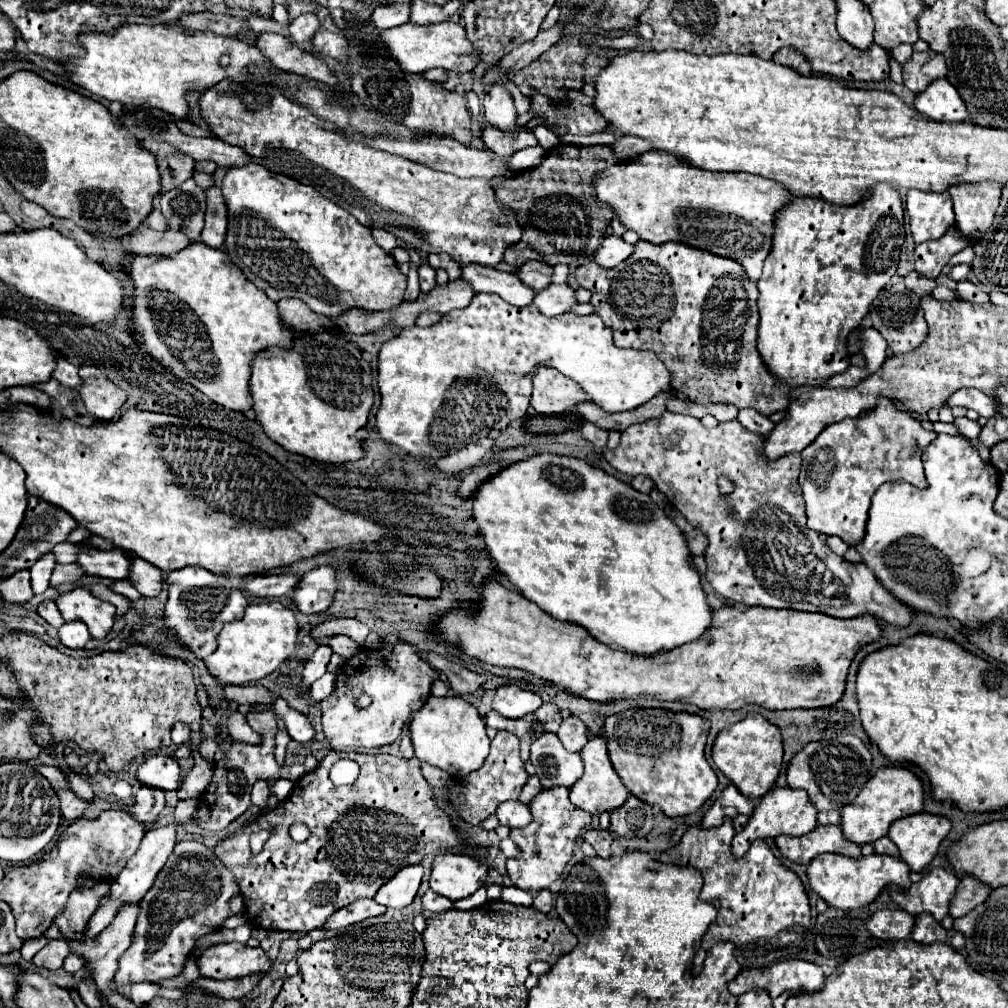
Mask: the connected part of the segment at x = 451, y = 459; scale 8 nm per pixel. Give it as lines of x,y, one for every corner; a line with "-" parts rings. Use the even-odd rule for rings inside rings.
489,438
479,440
479,442
473,442
473,444
465,446
463,450
459,450
459,452
455,452
455,454
449,454
449,456
445,456
445,458
441,458
441,460
437,460
435,468
437,468
439,472
447,474
447,476
459,474
459,472
465,470
465,468
471,468
471,466
479,464
479,462
489,454
491,444
493,444
493,440
489,442

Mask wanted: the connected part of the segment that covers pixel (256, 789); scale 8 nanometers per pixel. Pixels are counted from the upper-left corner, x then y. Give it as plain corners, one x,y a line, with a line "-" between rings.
257,780
253,784
253,792
251,792
251,800
255,806
263,808
267,804
267,796
269,796
269,782
267,780

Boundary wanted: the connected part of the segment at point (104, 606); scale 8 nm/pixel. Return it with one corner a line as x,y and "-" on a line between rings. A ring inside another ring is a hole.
85,586
59,594
55,604
61,616
65,618
65,622
73,622
73,620
85,622
93,638
105,638
113,626
115,606
111,602
103,602

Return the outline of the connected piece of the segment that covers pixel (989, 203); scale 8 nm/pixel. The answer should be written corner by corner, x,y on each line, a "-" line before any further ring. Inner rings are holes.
955,184
949,188
955,208
955,228
967,236
971,244
983,240
995,220
995,210
1001,202
1003,184

